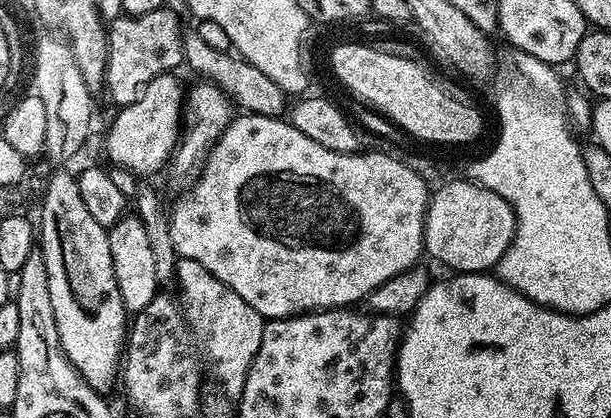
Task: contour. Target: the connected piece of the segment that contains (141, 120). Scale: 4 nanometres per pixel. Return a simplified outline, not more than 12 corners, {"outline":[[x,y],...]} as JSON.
{"outline":[[154,78],[116,114],[104,149],[138,177],[167,166],[184,87]]}

